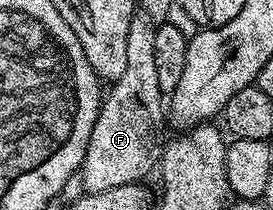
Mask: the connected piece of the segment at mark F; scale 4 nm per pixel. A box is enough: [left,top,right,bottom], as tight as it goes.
[82,16,164,194]

